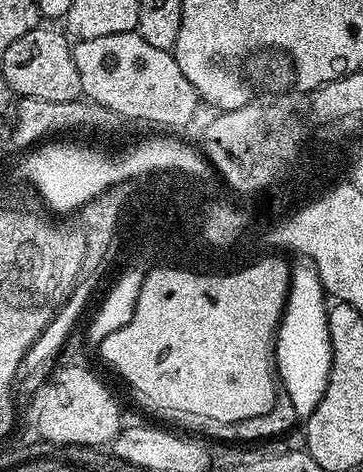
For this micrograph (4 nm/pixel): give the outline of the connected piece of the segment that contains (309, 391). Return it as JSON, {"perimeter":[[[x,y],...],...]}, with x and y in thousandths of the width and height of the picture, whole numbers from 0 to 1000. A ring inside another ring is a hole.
{"perimeter":[[[826,538],[810,549],[802,557],[791,644],[760,706],[760,784],[782,831],[791,831],[807,852],[815,881],[843,888],[882,854],[904,816],[915,739],[904,706],[904,653],[895,642],[901,619],[882,600],[879,576],[857,544]]]}

